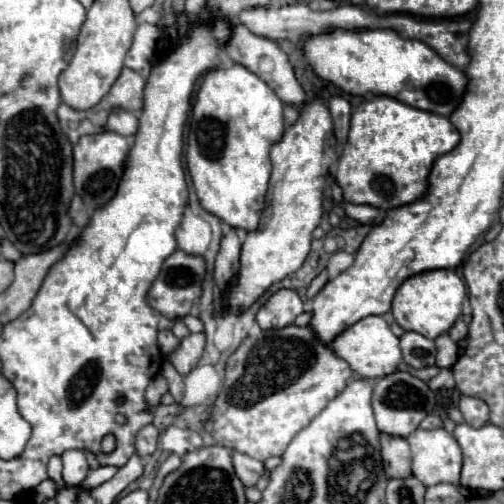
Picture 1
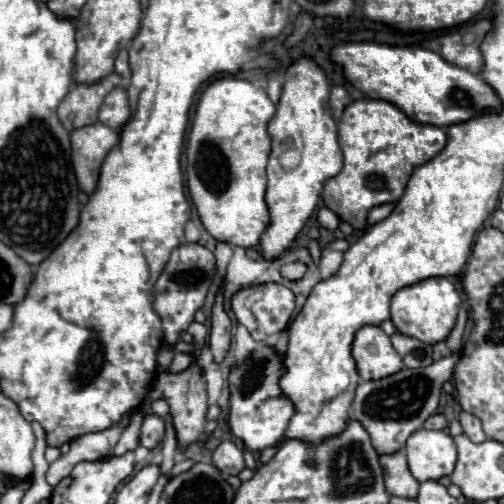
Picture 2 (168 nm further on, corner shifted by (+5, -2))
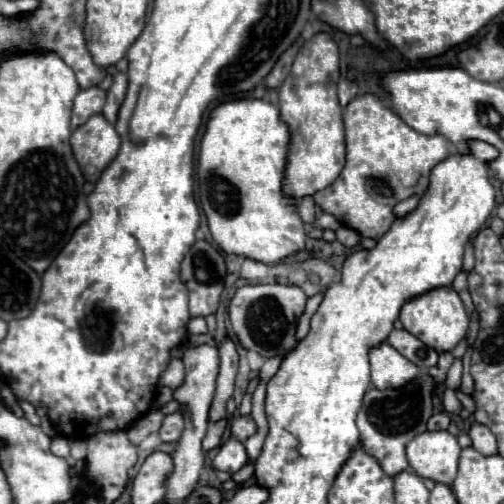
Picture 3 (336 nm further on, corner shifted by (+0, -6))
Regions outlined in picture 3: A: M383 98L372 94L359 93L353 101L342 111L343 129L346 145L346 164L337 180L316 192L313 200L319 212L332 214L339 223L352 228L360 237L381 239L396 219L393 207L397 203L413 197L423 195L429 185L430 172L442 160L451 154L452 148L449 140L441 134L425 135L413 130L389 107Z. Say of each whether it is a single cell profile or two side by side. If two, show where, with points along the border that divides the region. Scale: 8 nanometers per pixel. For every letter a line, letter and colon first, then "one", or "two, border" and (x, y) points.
A: one

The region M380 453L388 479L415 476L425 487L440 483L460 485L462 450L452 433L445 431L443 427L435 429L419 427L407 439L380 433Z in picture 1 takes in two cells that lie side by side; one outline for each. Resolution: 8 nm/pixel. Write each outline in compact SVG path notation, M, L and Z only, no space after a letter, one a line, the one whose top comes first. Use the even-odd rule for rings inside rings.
M443 427L435 429L418 428L407 438L411 449L411 472L417 480L420 480L425 487L434 484L449 483L455 486L460 485L460 474L463 465L462 450L452 433L444 430Z
M380 433L380 453L388 479L412 476L412 455L407 439Z

